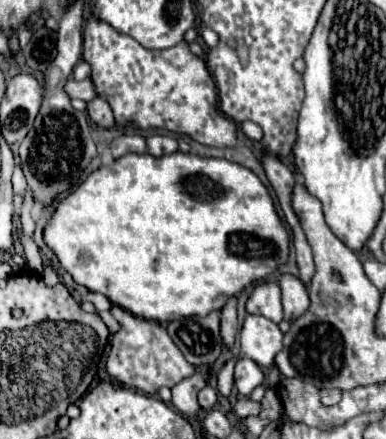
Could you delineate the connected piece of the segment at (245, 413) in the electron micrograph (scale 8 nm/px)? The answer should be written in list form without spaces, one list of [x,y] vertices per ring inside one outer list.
[[[243,397],[243,399],[239,399],[239,401],[235,403],[233,411],[237,413],[239,419],[245,419],[245,417],[249,417],[249,415],[259,415],[259,413],[261,413],[261,405],[259,405],[257,401],[251,401],[251,399]]]

